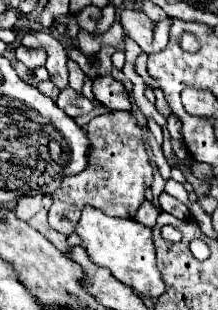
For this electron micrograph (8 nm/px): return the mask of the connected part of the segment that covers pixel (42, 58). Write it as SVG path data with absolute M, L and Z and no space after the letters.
M18 46L16 48L16 58L26 64L30 70L44 66L46 64L46 50L38 50L38 48L26 48L26 46Z

